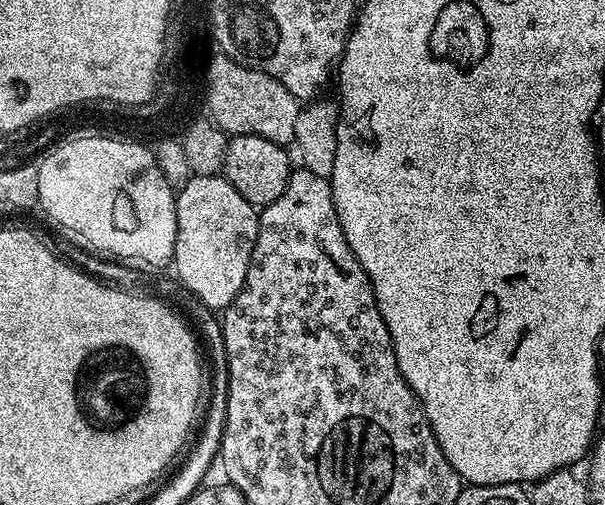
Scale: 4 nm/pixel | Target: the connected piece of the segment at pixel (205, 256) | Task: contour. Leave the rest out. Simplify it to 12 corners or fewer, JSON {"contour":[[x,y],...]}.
{"contour":[[223,174],[176,195],[174,268],[205,308],[246,281],[260,228]]}

